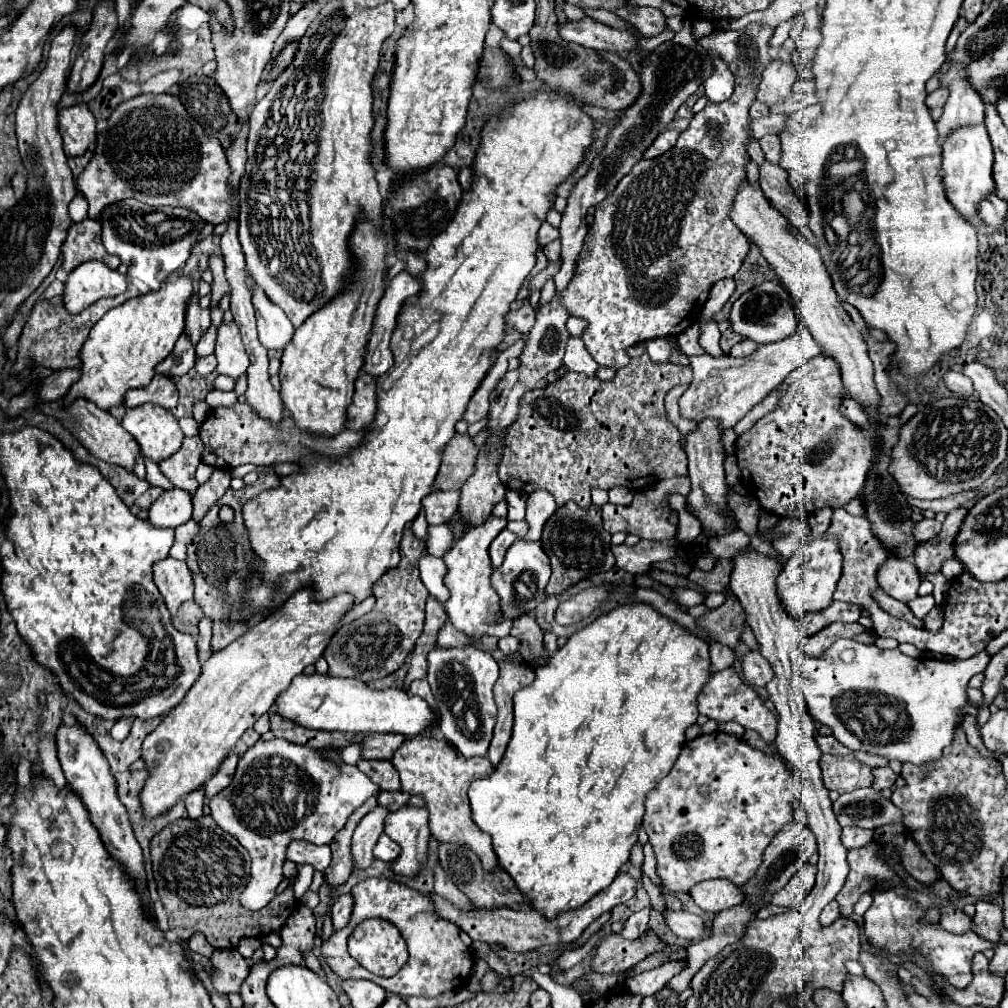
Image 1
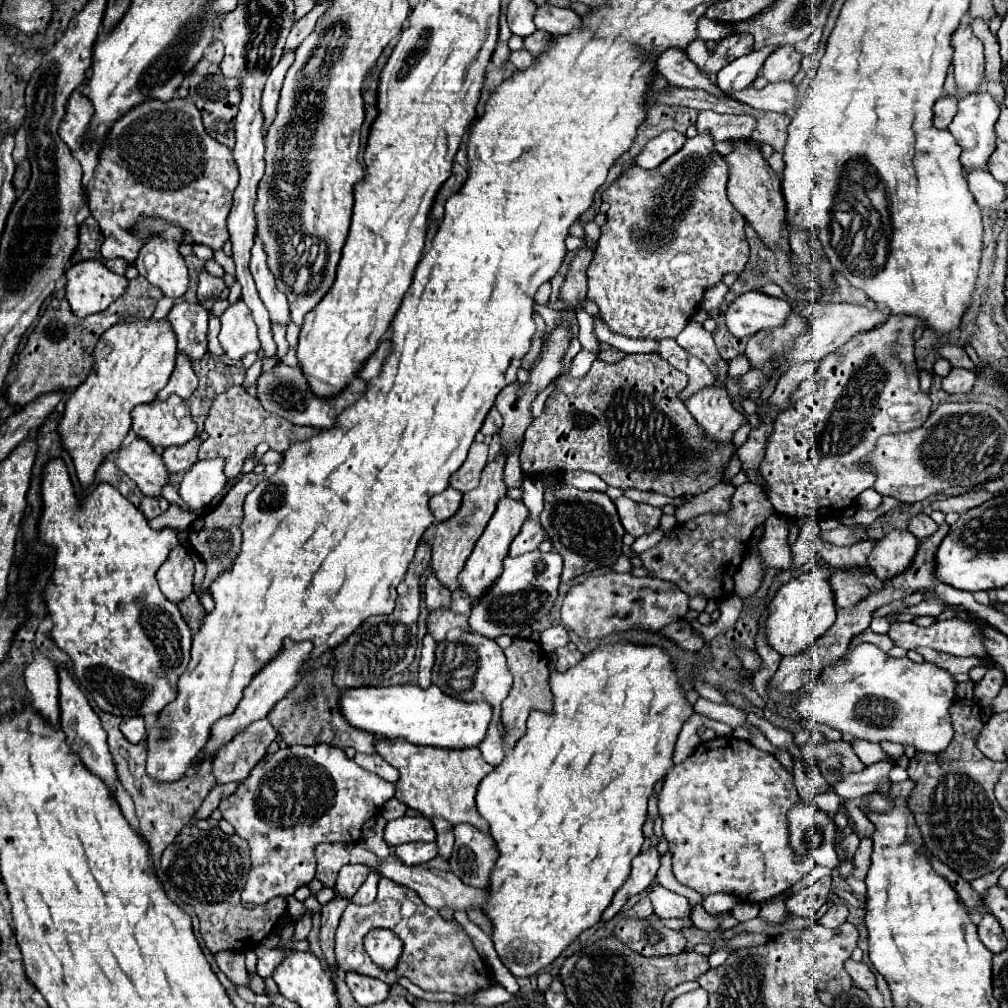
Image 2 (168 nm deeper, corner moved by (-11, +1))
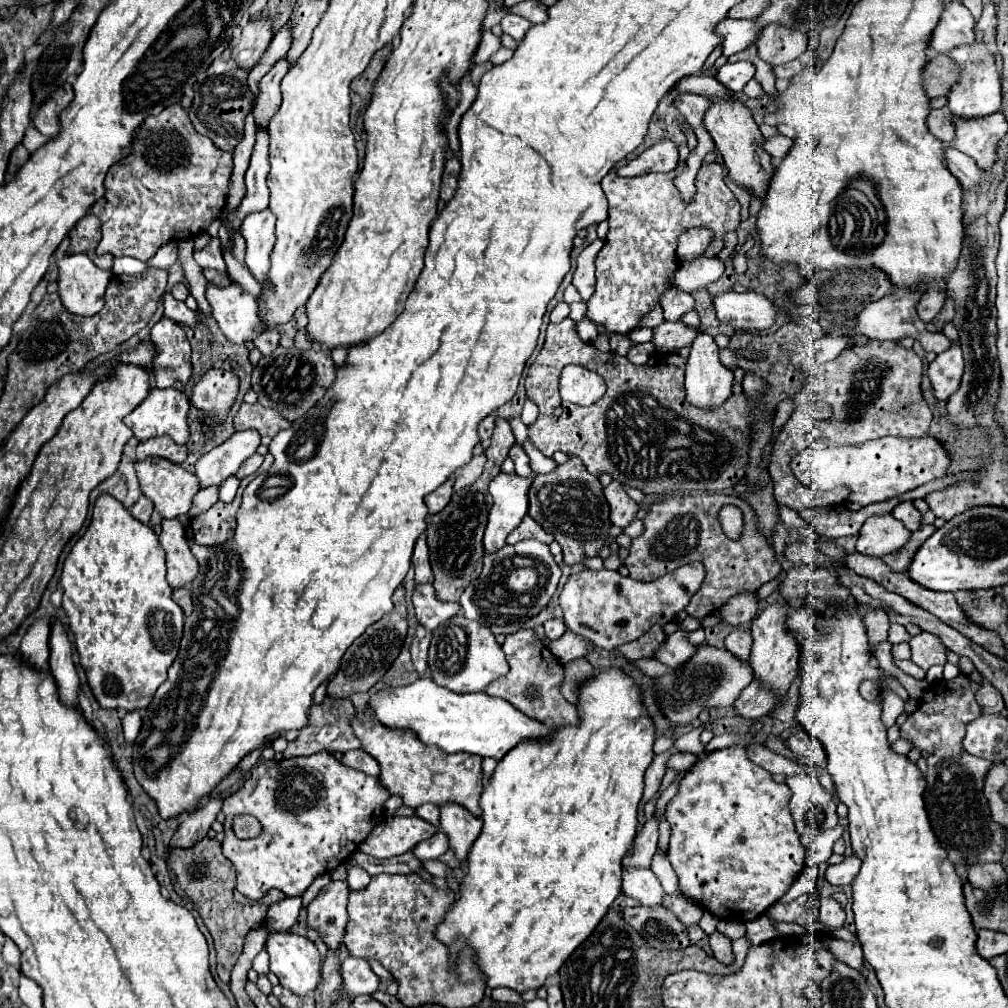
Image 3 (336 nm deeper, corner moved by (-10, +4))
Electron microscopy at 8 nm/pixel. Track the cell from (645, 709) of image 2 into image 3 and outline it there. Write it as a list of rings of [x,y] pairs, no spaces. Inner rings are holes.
[[[608,669],[604,673],[598,673],[592,681],[586,681],[578,689],[578,713],[580,713],[580,727],[560,727],[552,739],[540,743],[540,741],[524,741],[516,745],[498,765],[496,773],[488,781],[488,785],[482,791],[480,797],[480,809],[482,809],[482,833],[478,835],[478,841],[470,847],[466,857],[466,873],[460,881],[460,895],[450,905],[450,911],[444,915],[444,921],[436,929],[436,939],[448,947],[450,953],[450,969],[454,969],[458,955],[464,947],[470,947],[474,953],[474,961],[478,965],[478,971],[484,977],[484,983],[488,989],[496,987],[508,987],[518,993],[526,993],[530,989],[540,989],[546,979],[554,973],[558,973],[560,965],[576,951],[576,947],[596,929],[596,925],[606,915],[608,907],[620,893],[622,883],[622,857],[632,845],[632,839],[636,835],[638,825],[638,803],[642,799],[644,791],[644,771],[652,763],[654,753],[654,725],[646,715],[646,709],[640,701],[640,689],[626,673],[620,669]]]

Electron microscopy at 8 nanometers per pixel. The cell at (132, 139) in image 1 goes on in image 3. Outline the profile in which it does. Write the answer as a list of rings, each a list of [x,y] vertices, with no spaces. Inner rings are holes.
[[[178,103],[164,109],[158,117],[148,117],[134,135],[132,153],[108,171],[106,193],[92,207],[92,213],[102,221],[102,239],[96,253],[112,253],[114,257],[128,255],[140,261],[150,261],[164,243],[170,243],[172,239],[190,239],[202,233],[226,205],[230,173],[232,153],[216,149],[208,137],[196,133],[188,113]]]

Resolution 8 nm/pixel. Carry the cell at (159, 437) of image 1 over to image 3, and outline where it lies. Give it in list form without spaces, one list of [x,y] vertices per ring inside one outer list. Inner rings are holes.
[[[152,387],[148,397],[124,419],[138,441],[168,435],[176,443],[188,439],[188,397],[178,389]]]

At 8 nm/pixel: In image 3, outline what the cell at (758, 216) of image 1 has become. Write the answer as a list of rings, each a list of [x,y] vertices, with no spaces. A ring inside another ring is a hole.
[[[732,95],[732,101],[712,101],[708,111],[704,113],[704,127],[714,139],[718,151],[724,157],[724,163],[730,171],[730,177],[736,185],[752,191],[758,197],[766,195],[768,181],[774,175],[774,163],[772,157],[760,147],[762,145],[762,133],[758,125],[752,119],[750,109],[740,101],[736,95]]]

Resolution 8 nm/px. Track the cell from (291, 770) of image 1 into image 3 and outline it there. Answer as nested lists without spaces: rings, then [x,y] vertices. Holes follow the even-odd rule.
[[[326,751],[314,753],[314,755],[310,755],[310,757],[294,757],[294,759],[264,761],[264,763],[260,763],[260,765],[250,773],[250,777],[248,777],[246,783],[244,783],[244,787],[242,787],[240,791],[236,791],[234,795],[226,797],[226,799],[224,799],[224,805],[222,805],[222,813],[226,815],[226,819],[224,819],[222,851],[224,851],[224,855],[232,861],[234,869],[236,869],[236,875],[238,875],[238,877],[236,877],[236,889],[238,889],[242,895],[246,895],[248,899],[252,899],[252,901],[262,899],[268,889],[280,889],[280,891],[286,893],[288,897],[302,895],[302,893],[308,889],[308,885],[310,885],[318,875],[334,871],[338,865],[342,865],[342,863],[358,849],[358,845],[368,837],[368,833],[384,819],[384,801],[386,801],[388,797],[390,797],[388,789],[384,789],[384,787],[376,781],[376,777],[368,777],[366,773],[360,773],[360,771],[356,771],[356,769],[350,769],[350,767],[342,765],[338,759],[334,759],[334,757],[332,757],[330,753],[326,753]],[[242,813],[254,815],[254,817],[262,823],[262,833],[260,833],[260,837],[256,837],[256,839],[236,839],[236,837],[234,837],[234,833],[232,833],[232,819],[234,819],[236,815],[242,815]]]

